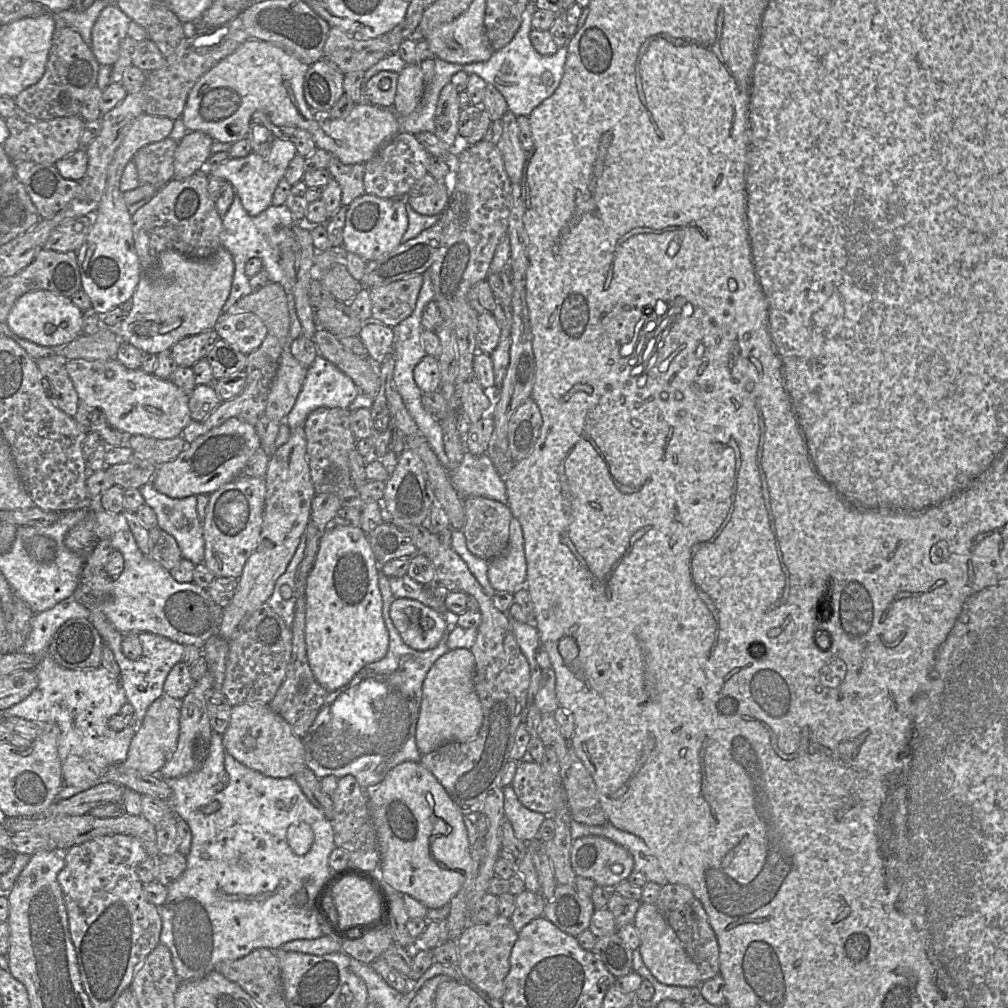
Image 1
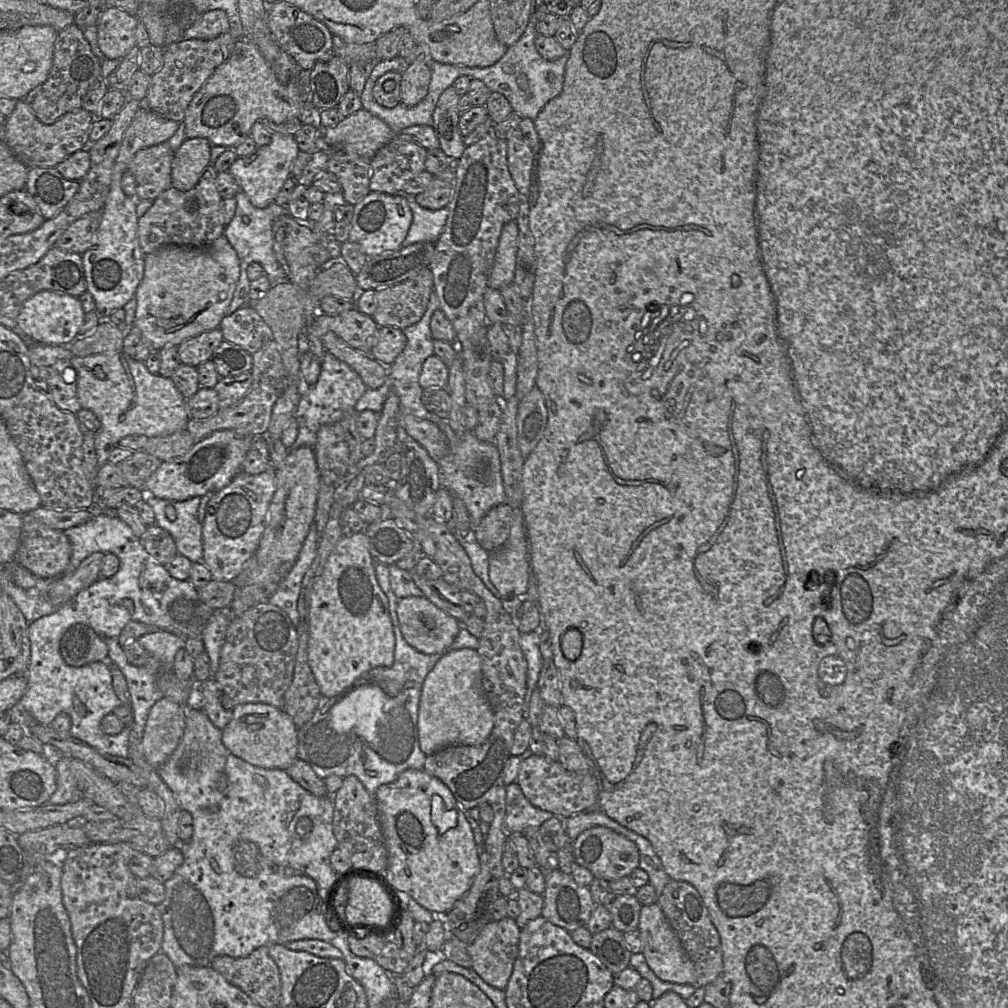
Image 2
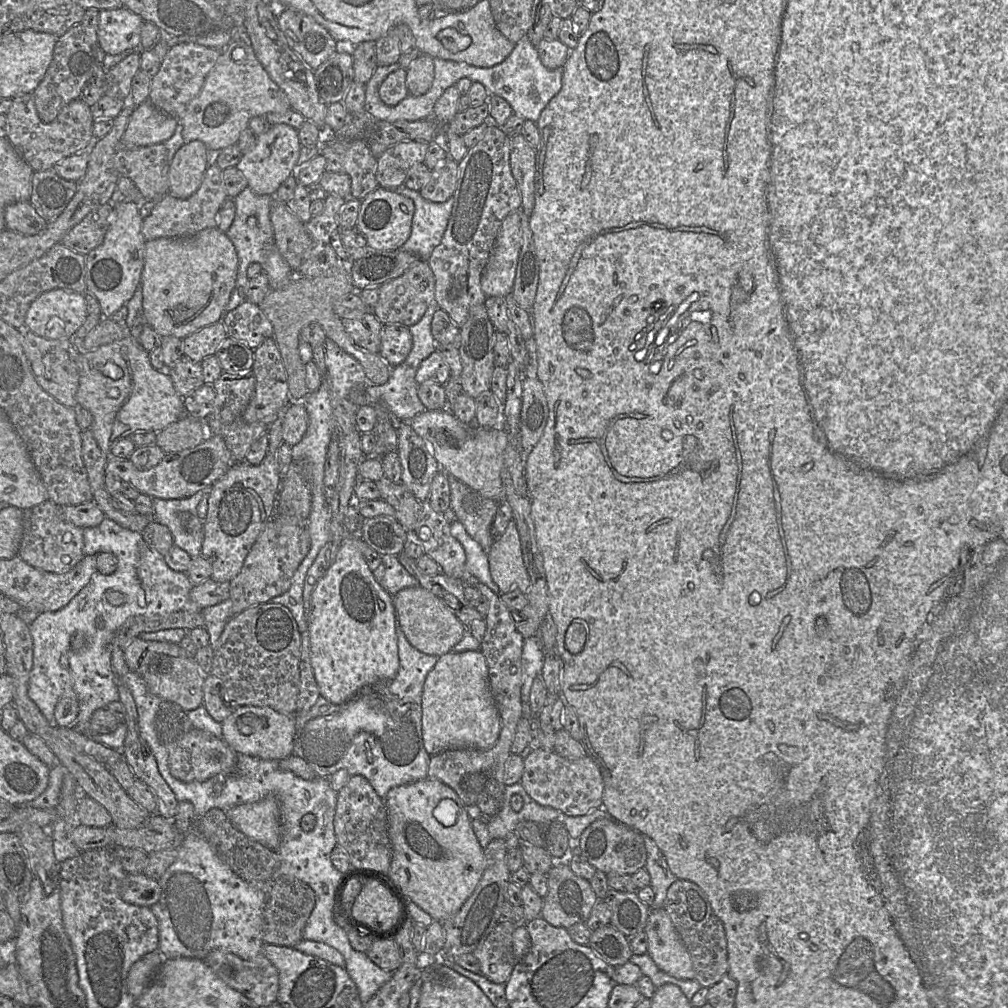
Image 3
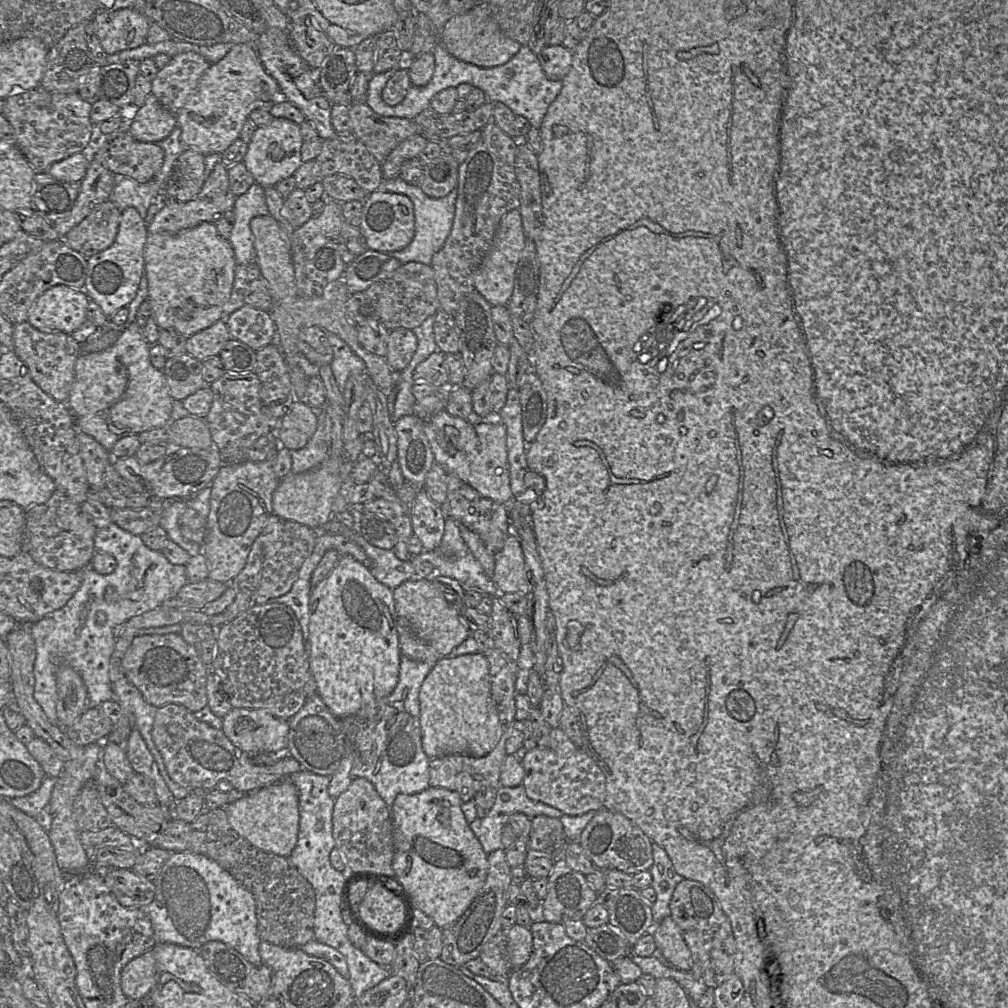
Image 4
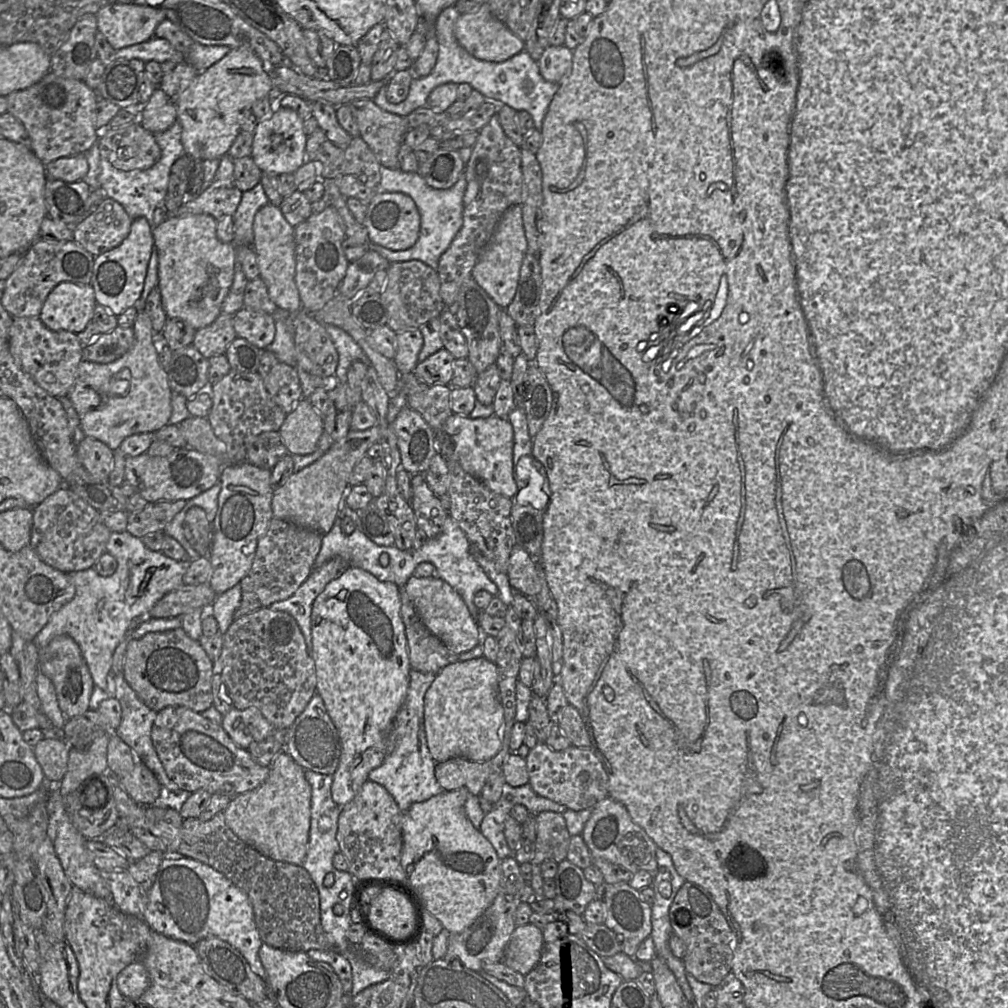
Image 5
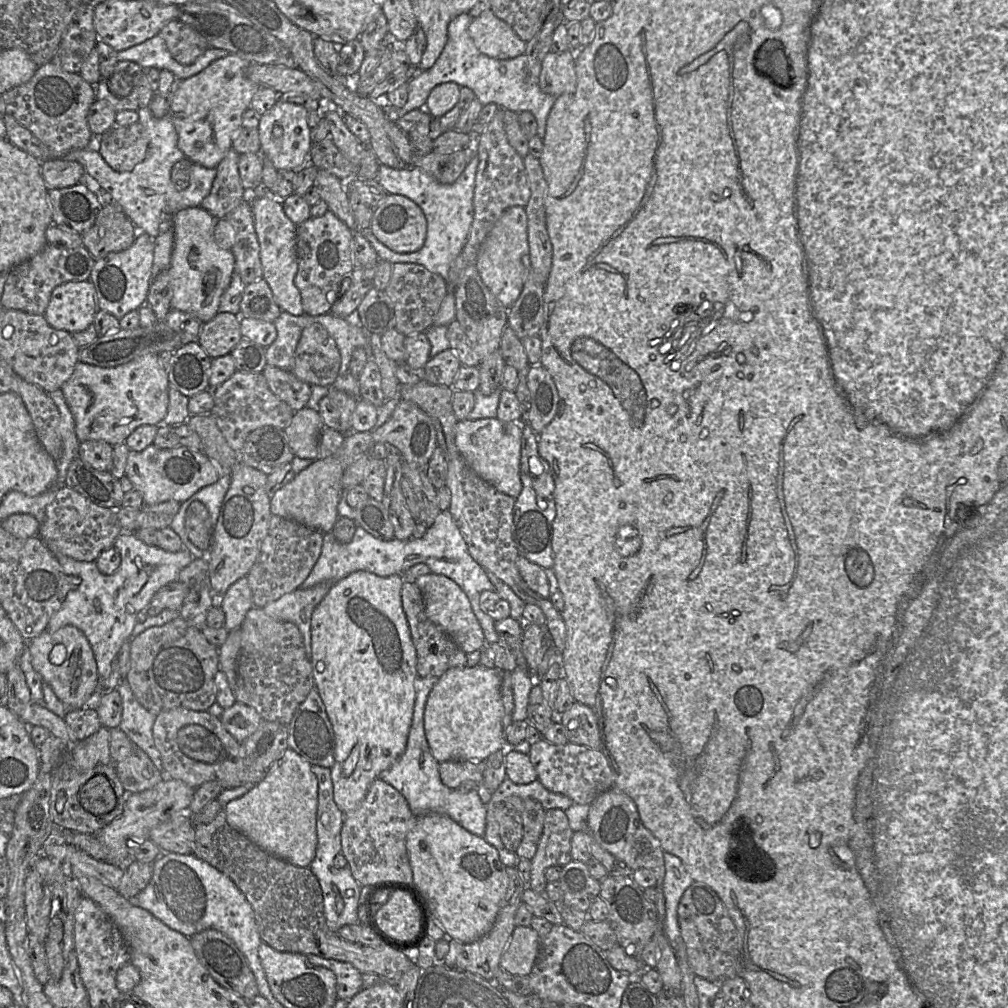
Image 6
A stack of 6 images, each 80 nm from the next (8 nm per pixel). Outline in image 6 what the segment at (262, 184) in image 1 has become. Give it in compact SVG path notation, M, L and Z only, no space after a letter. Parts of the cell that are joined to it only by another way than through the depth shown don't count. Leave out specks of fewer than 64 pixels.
M280 99L261 116L258 125L260 155L268 158L277 170L298 170L305 163L309 163L312 141L308 114L309 112L302 105Z

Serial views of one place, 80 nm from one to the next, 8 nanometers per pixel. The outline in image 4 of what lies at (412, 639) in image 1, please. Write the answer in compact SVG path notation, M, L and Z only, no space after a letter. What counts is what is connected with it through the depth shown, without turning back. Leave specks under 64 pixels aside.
M431 579L408 580L393 590L395 610L399 619L423 642L446 657L462 644L471 631L458 611L446 600Z

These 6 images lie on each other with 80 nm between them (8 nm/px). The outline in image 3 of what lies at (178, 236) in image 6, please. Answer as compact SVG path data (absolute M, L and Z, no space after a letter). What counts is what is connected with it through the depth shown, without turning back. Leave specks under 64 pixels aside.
M206 228L186 237L146 241L141 312L159 337L180 339L221 321L238 274L238 255L225 232Z

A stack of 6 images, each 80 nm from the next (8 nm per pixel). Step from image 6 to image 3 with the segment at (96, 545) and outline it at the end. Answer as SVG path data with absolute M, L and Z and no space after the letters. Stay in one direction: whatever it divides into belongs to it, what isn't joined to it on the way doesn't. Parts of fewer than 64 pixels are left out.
M47 499L23 510L23 534L17 555L34 568L52 573L67 572L84 557L83 529L65 518L63 506Z

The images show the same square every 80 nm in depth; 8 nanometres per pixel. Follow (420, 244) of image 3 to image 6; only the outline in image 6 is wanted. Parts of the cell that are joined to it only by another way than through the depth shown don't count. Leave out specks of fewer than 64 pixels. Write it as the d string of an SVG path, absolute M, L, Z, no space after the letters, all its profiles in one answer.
M478 155L473 156L454 183L442 184L425 170L416 166L392 168L380 164L377 180L387 193L403 195L414 201L422 209L427 220L427 236L423 247L410 253L399 253L389 249L374 236L370 227L364 228L361 233L375 249L380 261L387 261L392 264L422 264L447 279L451 264L463 250L469 236L474 216L473 198L478 165Z

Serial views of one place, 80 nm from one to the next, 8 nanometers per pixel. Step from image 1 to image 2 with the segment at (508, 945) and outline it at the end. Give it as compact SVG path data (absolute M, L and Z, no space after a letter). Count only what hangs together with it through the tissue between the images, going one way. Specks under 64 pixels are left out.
M509 917L490 921L484 926L473 943L466 950L471 958L473 969L487 984L500 990L507 986L518 955L520 929L514 919Z

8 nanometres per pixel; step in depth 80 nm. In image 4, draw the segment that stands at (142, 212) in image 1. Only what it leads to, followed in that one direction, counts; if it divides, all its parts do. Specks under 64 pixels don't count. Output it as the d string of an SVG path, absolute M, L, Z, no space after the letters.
M219 162L206 177L200 192L192 200L181 202L175 199L167 199L163 208L147 225L148 233L174 234L195 227L202 222L213 222L216 225L216 220L223 213L233 209L238 197L230 189L227 171L228 168Z

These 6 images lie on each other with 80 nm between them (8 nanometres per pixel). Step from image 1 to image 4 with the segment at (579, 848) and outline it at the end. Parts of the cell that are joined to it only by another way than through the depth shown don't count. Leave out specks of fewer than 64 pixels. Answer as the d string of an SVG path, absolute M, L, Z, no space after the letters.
M605 807L597 810L579 837L579 843L594 866L601 870L616 869L634 875L653 865L652 840L623 814Z

